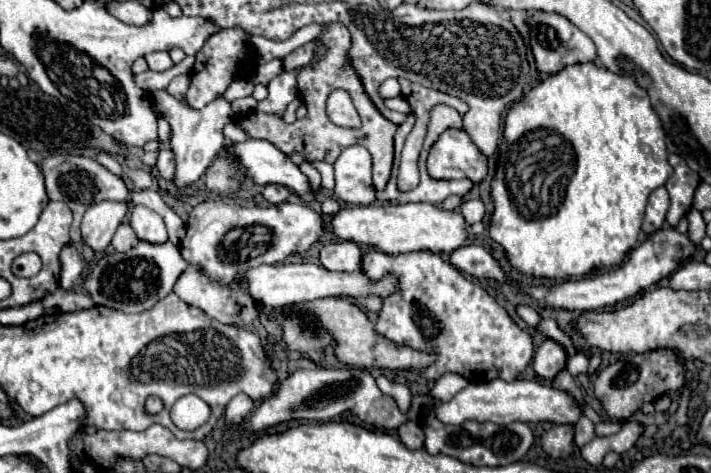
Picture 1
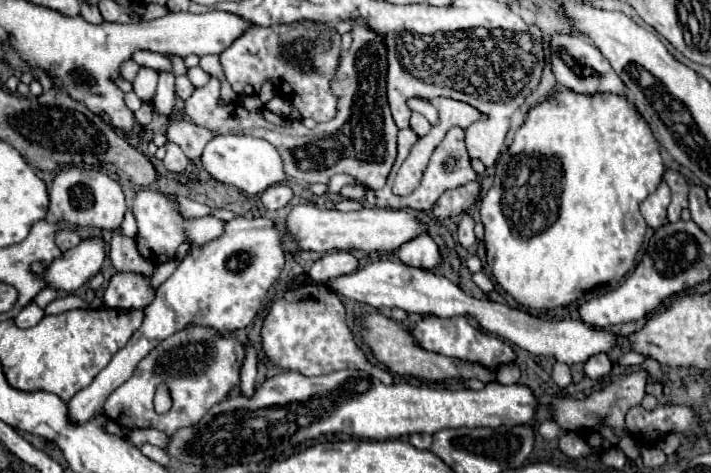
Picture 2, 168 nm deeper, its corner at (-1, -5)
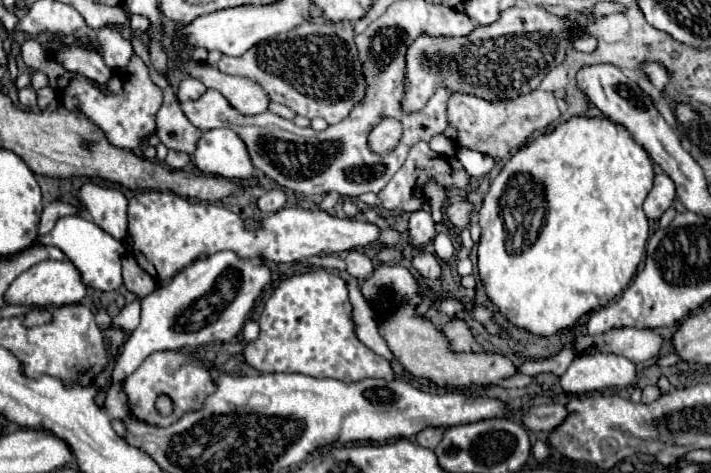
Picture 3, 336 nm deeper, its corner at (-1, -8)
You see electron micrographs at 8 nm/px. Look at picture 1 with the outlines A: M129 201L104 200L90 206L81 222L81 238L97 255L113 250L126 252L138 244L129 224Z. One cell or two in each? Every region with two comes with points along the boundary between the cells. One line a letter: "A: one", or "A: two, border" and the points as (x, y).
A: two, border (127, 220), (113, 233), (110, 247)

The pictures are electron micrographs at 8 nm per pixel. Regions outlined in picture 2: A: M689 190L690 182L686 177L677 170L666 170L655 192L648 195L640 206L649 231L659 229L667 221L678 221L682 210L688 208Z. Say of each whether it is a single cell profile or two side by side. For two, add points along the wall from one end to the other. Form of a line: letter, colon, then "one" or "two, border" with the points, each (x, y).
A: two, border (663, 179), (669, 187), (671, 194), (670, 202), (666, 207), (665, 218), (667, 220)

